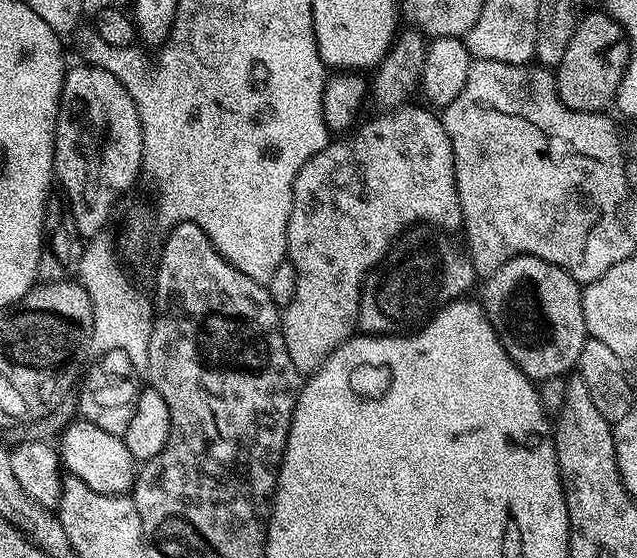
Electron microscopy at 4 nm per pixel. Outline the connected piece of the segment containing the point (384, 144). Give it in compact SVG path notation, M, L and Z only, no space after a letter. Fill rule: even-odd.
M414 104L381 112L378 115L381 117L372 118L361 129L353 128L339 139L329 140L325 149L307 161L294 179L287 260L297 272L297 286L294 299L282 309L280 326L286 339L286 351L290 351L290 360L301 375L315 373L343 341L357 332L358 303L364 281L405 229L430 225L456 231L463 226L450 135L446 135L443 120L437 114L435 117L431 108Z

